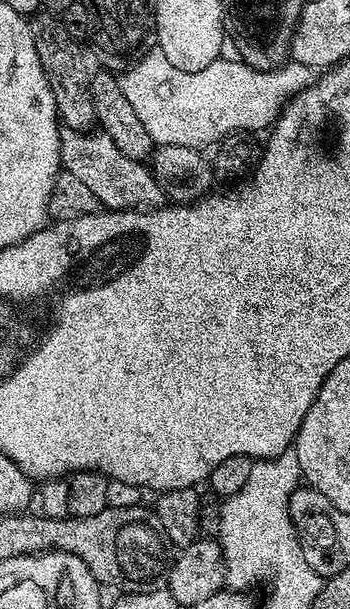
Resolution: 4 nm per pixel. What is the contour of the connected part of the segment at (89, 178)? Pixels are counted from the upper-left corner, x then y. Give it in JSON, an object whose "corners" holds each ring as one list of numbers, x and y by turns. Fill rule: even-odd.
{"corners":[[64,129,59,140,59,161,62,169,77,176,97,196,100,207,107,210,154,210,164,205,165,197,150,169,125,156,102,132]]}

